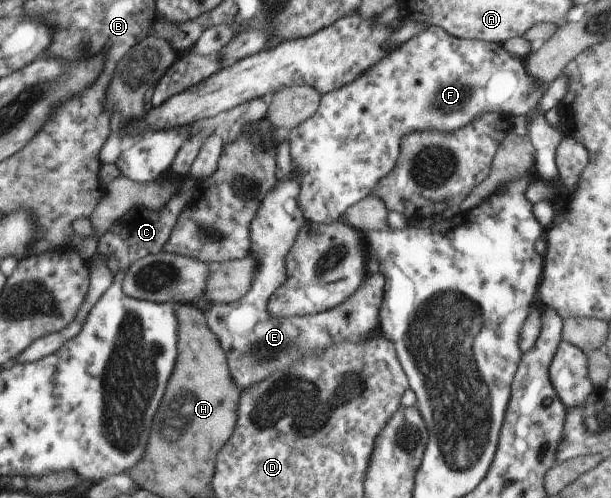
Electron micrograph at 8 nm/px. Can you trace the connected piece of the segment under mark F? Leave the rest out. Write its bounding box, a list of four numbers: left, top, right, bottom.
[288,25,547,225]

